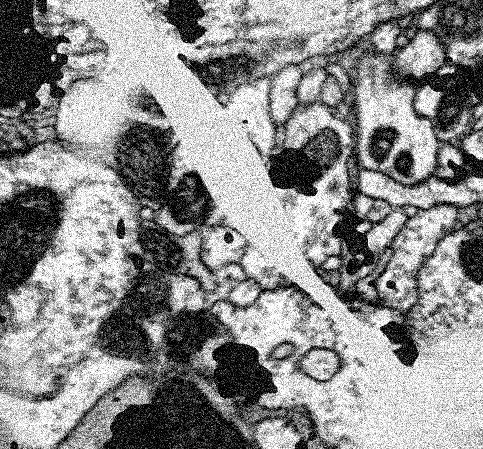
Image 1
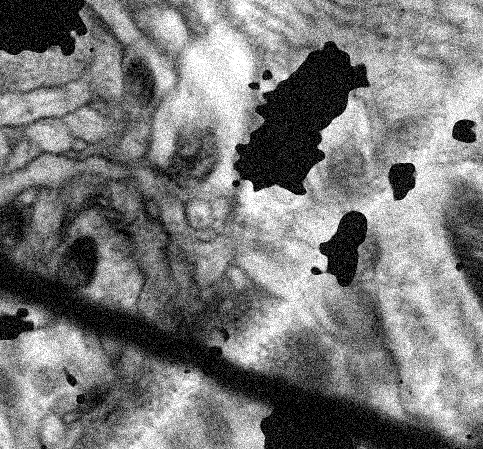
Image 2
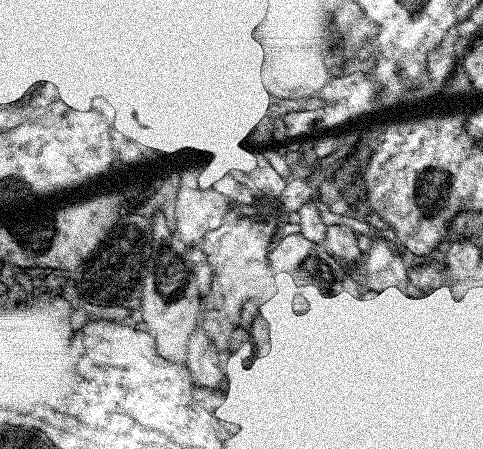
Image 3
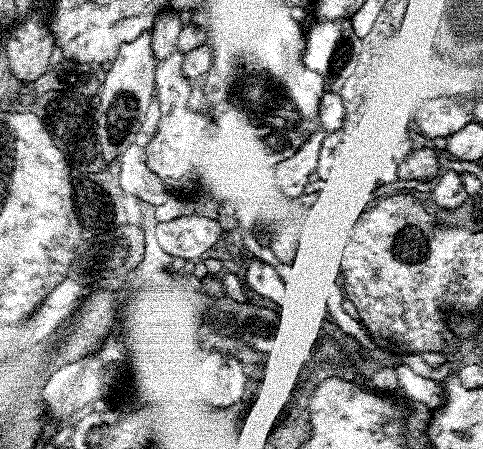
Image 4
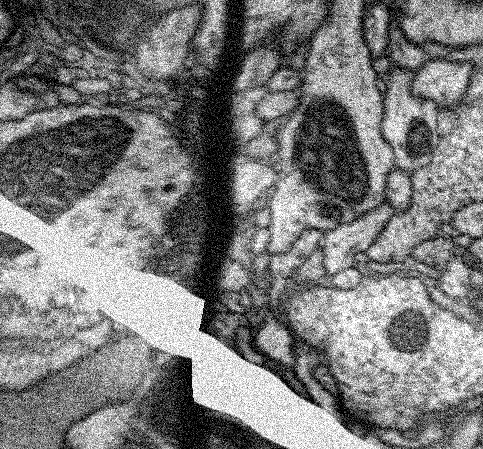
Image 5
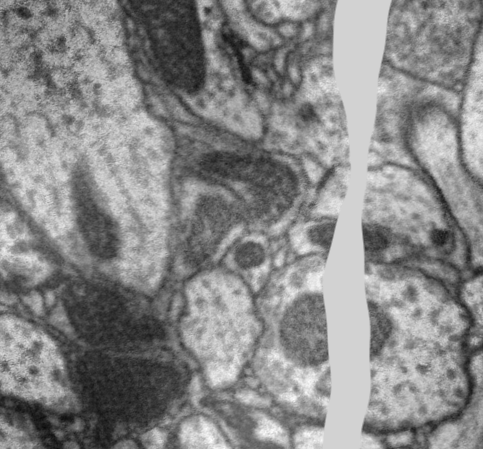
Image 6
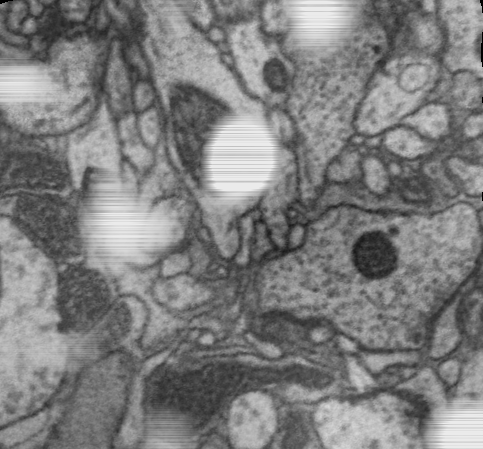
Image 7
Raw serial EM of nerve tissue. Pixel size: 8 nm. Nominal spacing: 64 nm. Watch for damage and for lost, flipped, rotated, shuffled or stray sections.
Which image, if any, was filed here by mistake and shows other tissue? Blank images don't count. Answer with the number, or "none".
6

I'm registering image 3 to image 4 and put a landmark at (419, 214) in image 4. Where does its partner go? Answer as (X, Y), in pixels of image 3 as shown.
(437, 234)

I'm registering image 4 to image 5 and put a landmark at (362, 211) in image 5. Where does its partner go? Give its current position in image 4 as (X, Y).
(303, 135)

